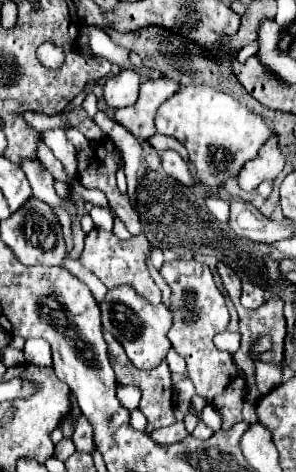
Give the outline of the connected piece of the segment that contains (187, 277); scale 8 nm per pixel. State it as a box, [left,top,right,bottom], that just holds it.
[159,259,247,431]

